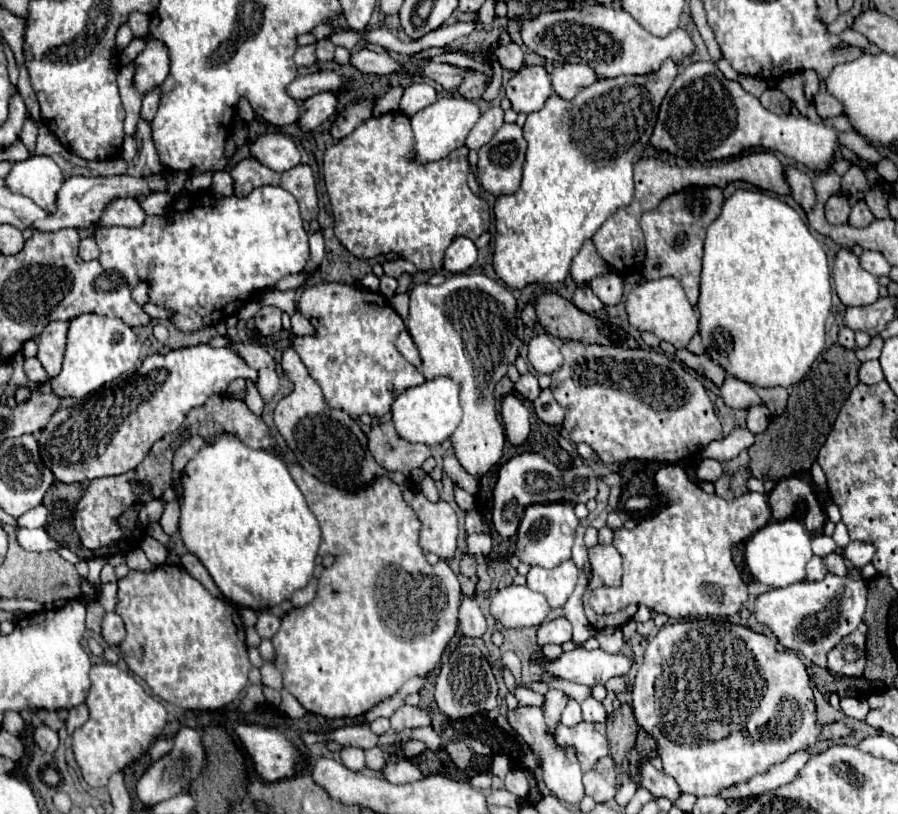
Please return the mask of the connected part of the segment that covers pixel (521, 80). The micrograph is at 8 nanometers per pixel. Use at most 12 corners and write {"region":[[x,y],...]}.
{"region":[[524,66],[506,84],[518,114],[538,112],[552,94],[542,66]]}

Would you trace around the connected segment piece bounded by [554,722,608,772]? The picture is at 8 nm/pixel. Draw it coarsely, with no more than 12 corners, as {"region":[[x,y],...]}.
{"region":[[558,724],[554,740],[572,748],[586,772],[608,756],[608,740],[594,724]]}

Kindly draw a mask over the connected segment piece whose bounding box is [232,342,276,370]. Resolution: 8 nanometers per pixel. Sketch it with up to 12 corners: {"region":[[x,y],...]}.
{"region":[[232,342],[252,368],[274,368],[274,358],[262,346]]}

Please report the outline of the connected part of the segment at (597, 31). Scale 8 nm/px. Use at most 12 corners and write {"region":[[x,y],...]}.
{"region":[[584,4],[522,22],[548,62],[598,78],[682,64],[682,28],[658,38],[622,8]]}

